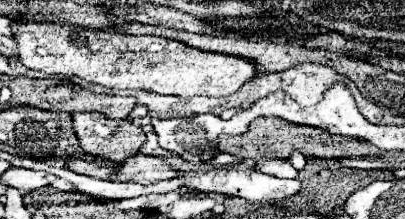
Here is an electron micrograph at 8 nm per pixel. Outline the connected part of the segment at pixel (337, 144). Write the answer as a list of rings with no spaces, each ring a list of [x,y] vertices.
[[[258,118],[252,122],[250,130],[246,134],[240,136],[222,136],[218,150],[220,152],[228,152],[234,154],[238,158],[252,158],[258,160],[264,154],[270,154],[274,158],[290,158],[290,154],[294,150],[306,154],[306,156],[314,156],[314,158],[342,158],[352,154],[350,148],[350,138],[344,136],[336,136],[330,132],[322,132],[322,128],[314,128],[314,126],[300,126],[300,124],[290,124],[282,118]]]

